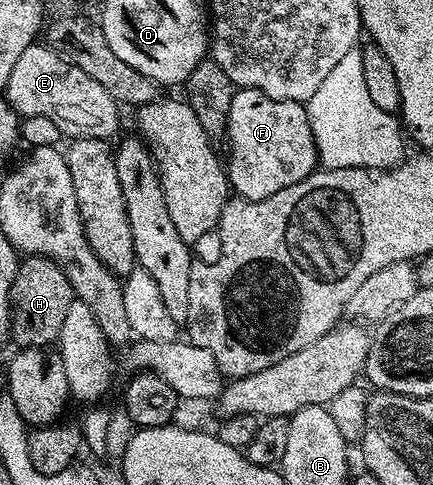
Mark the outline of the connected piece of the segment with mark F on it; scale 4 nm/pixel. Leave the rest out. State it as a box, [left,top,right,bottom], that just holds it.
[225,88,319,200]

